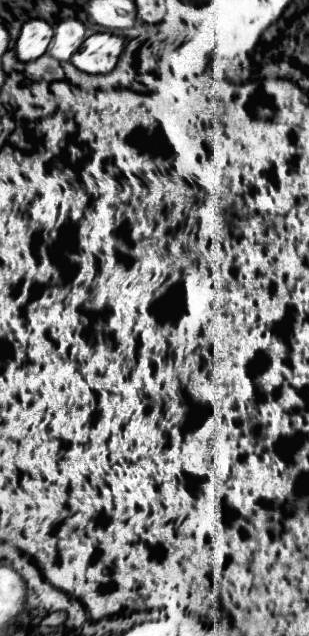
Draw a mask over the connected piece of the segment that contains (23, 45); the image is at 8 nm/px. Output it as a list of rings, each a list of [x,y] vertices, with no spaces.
[[[28,20],[22,30],[20,36],[16,40],[16,58],[20,58],[20,62],[30,62],[40,58],[50,40],[52,40],[52,26],[44,20]]]

